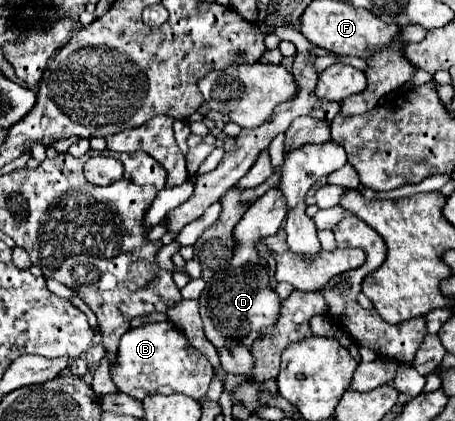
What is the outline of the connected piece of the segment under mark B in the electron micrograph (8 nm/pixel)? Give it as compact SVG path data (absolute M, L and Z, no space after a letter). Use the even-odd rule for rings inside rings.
M169 321L147 323L137 329L129 329L119 343L117 367L111 371L117 389L143 401L147 395L171 395L183 393L191 399L201 401L207 395L213 367L207 357L197 351L187 337Z

